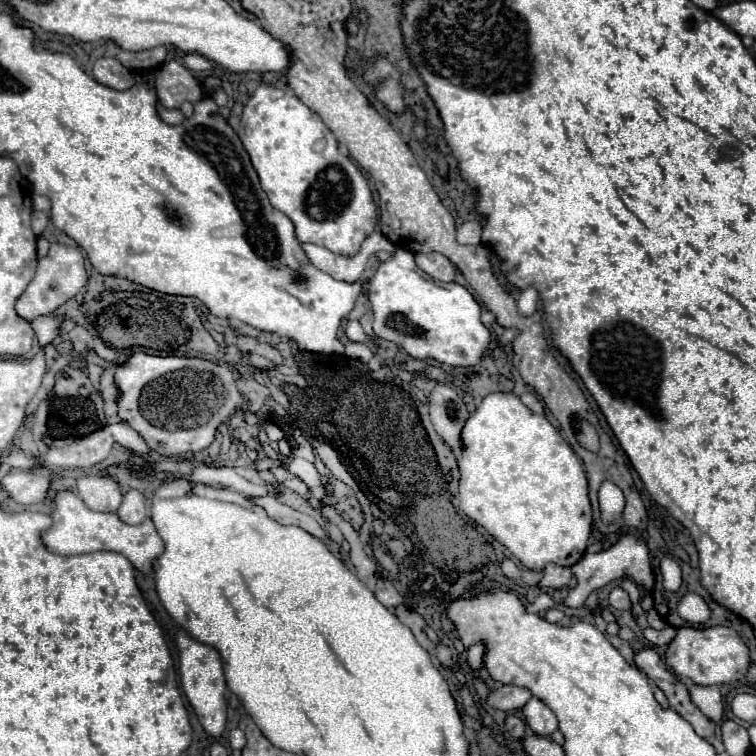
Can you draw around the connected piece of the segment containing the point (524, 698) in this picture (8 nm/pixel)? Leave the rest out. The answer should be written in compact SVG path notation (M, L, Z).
M501 685L497 687L497 691L489 695L489 703L501 711L513 711L513 709L521 709L531 697L533 697L531 691L525 687Z

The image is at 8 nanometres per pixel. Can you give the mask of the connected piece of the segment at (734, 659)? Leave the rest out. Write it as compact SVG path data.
M681 627L677 637L671 641L665 663L673 669L675 675L689 679L695 685L727 685L737 683L749 671L751 659L749 649L741 641L741 637L731 627Z

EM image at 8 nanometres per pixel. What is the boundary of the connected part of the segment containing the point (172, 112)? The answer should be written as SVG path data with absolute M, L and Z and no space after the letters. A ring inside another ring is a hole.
M157 105L157 111L159 111L159 117L169 125L179 125L185 119L179 109L165 109L163 105Z

